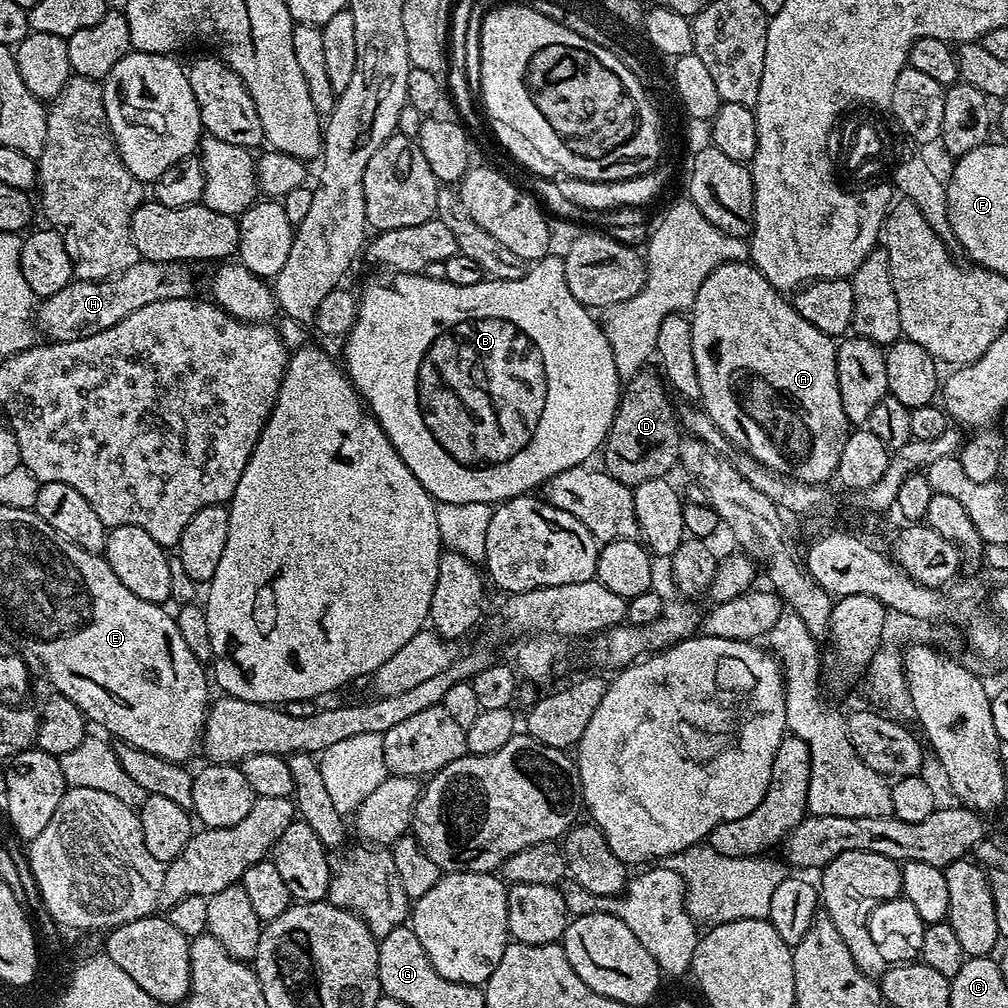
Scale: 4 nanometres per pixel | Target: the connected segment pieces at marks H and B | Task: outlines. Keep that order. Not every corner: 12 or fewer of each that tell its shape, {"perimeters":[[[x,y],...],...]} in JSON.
{"perimeters":[[[141,258],[110,280],[73,279],[38,304],[49,341],[81,340],[186,300],[193,265]],[[543,256],[381,271],[343,367],[441,504],[587,465],[622,380]]]}

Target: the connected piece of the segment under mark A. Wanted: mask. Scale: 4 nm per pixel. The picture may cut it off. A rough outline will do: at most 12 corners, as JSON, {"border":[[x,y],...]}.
{"border":[[755,264],[690,309],[729,445],[827,485],[850,431],[837,341]]}

